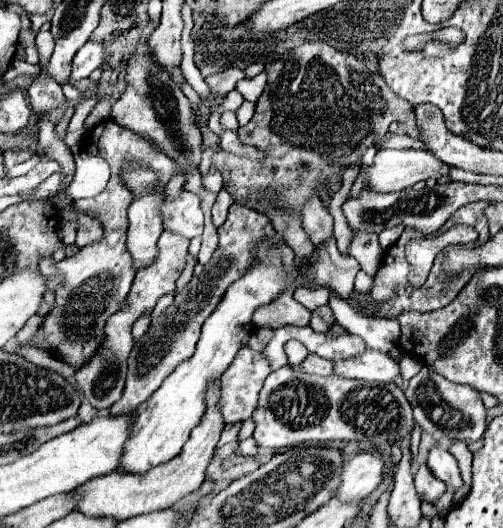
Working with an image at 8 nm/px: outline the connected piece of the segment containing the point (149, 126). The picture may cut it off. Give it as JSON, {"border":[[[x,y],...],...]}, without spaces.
{"border":[[[149,19],[143,33],[141,41],[137,45],[137,51],[133,57],[127,61],[127,87],[121,95],[121,99],[113,105],[111,109],[111,119],[135,133],[145,133],[149,135],[161,151],[171,157],[177,165],[187,165],[195,163],[199,165],[201,161],[201,131],[193,125],[193,115],[191,115],[191,105],[189,99],[181,93],[181,89],[173,83],[171,75],[165,71],[163,65],[159,65],[149,47],[149,37],[151,33],[159,27],[159,21]]]}

